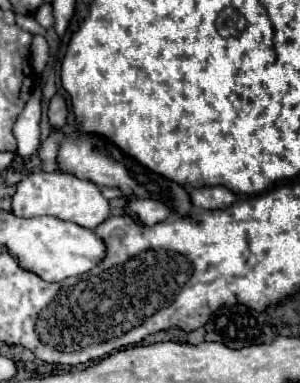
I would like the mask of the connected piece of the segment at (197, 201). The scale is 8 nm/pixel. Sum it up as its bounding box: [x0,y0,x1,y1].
[189,188,235,210]

